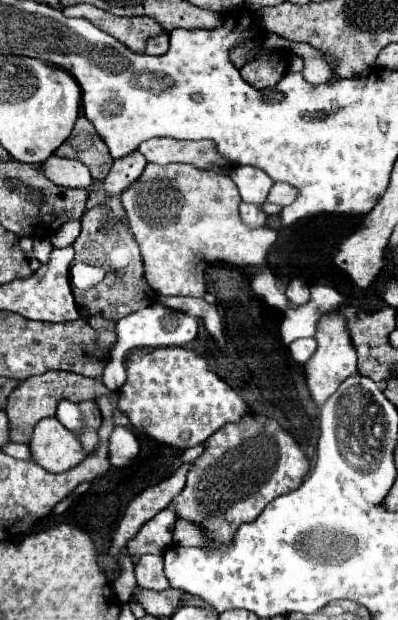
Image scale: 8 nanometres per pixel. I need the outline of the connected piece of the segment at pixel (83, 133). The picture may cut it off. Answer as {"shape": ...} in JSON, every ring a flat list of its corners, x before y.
{"shape":[[84,116,76,120,76,126,70,138,54,154,80,160,82,164,88,166,88,170,92,172,92,178,98,178,98,180,104,180,104,176,108,174,114,162,102,138,96,134,94,126]]}

